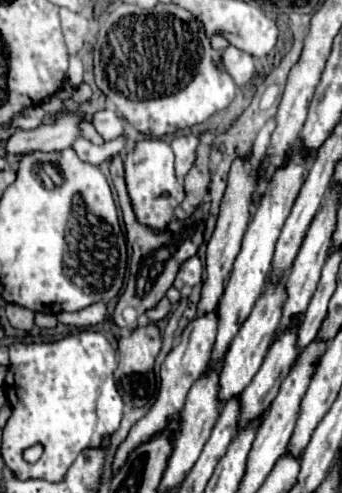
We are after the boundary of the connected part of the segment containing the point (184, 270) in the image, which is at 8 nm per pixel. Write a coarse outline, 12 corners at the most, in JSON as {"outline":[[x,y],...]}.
{"outline":[[197,256],[181,266],[175,288],[201,282],[201,260]]}

